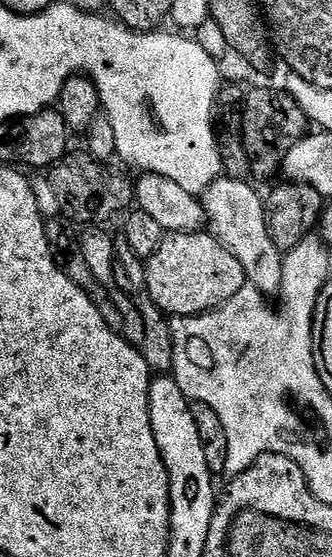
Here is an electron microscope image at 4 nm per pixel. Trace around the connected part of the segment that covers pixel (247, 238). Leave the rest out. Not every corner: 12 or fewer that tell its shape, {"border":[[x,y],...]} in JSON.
{"border":[[215,179],[203,195],[207,230],[260,294],[280,291],[283,251],[262,195]]}

